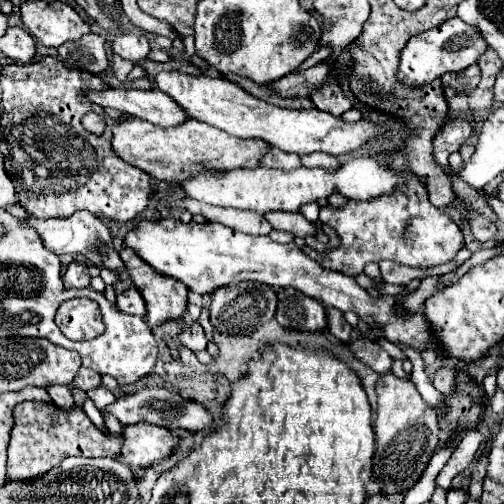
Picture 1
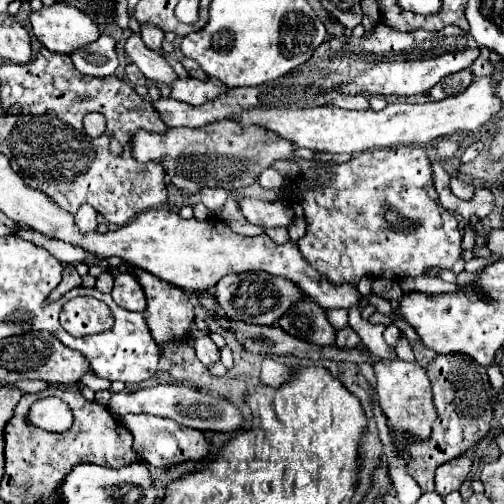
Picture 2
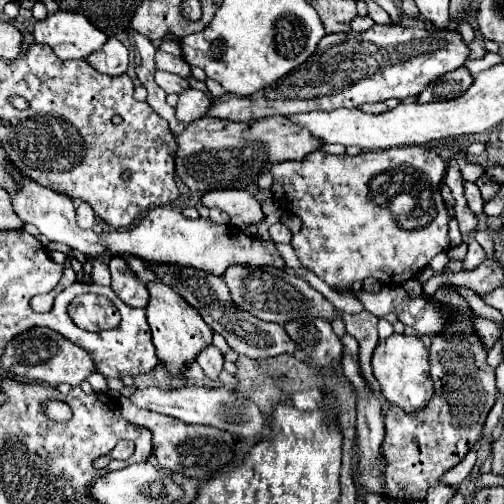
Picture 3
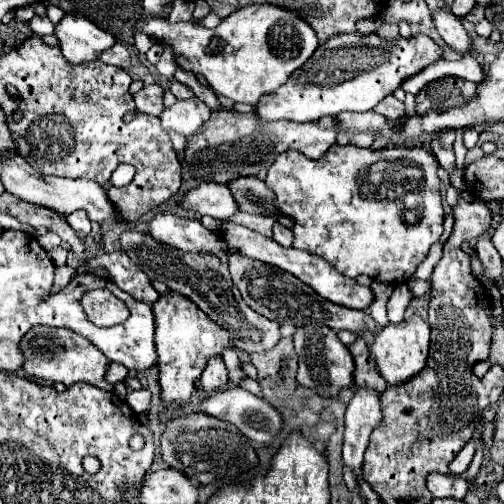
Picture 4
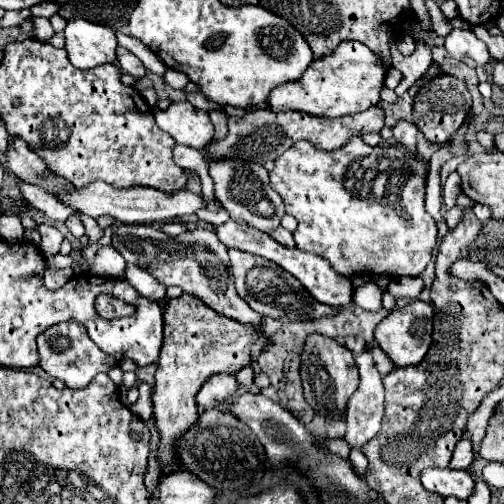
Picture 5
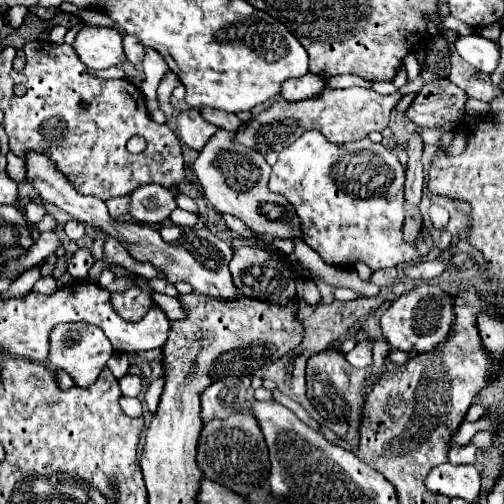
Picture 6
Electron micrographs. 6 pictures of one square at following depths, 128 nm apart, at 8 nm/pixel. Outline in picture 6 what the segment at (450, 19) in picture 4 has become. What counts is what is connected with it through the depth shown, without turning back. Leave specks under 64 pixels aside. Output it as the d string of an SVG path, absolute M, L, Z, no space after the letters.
M478 34L460 36L454 42L454 48L460 54L460 58L464 58L468 64L472 64L474 68L478 68L484 74L492 74L498 66L500 50L496 48L494 42L478 36Z

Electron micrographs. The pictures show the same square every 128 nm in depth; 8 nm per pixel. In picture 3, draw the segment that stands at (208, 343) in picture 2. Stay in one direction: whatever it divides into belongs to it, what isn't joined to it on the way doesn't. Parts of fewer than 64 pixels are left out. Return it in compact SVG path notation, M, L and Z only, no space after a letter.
M210 344L208 348L202 348L200 354L198 354L198 358L196 358L196 362L202 366L204 374L206 374L210 380L218 380L218 374L220 374L220 370L222 370L224 360L222 360L222 352L220 352L216 346Z

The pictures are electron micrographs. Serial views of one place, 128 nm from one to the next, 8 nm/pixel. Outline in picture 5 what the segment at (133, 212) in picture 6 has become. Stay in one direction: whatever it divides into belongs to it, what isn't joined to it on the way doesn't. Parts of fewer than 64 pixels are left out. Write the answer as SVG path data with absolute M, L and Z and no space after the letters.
M92 182L88 188L72 188L72 190L60 190L52 192L62 204L74 208L80 214L86 214L90 218L100 218L100 216L112 216L114 220L122 224L154 224L154 222L168 222L172 218L180 218L184 214L194 214L202 208L208 208L208 202L202 194L194 194L190 190L178 190L174 194L160 192L156 188L148 186L132 186L132 188L114 188L106 182Z

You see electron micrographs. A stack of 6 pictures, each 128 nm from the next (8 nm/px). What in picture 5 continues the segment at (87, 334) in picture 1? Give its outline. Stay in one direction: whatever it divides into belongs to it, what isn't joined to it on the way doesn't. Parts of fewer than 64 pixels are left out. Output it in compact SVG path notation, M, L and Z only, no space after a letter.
M98 296L96 298L96 312L98 316L102 316L104 320L114 320L114 318L124 318L124 316L132 316L136 312L136 308L132 304L126 304L124 300L118 300L114 296Z

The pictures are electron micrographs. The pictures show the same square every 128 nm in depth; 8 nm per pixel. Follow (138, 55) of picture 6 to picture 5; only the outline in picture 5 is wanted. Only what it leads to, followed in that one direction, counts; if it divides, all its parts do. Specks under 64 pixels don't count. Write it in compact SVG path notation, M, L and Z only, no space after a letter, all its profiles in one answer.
M122 46L116 48L116 60L118 60L118 66L122 68L122 72L132 74L134 78L142 78L142 76L146 74L144 64L142 64L130 50L126 50L126 48L122 48Z

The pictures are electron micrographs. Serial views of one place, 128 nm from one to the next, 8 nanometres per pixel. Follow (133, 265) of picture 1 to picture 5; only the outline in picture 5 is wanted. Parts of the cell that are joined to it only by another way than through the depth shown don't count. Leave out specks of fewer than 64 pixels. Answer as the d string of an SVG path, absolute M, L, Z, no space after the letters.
M182 294L180 298L166 300L164 302L164 344L160 350L160 360L158 360L158 370L156 370L156 386L154 386L154 420L160 430L160 446L158 446L158 456L162 462L164 472L170 470L170 466L176 462L174 460L174 442L184 432L196 422L198 410L196 410L196 394L200 386L208 380L212 374L236 374L240 368L250 364L250 346L258 340L258 334L252 326L244 326L236 320L230 320L226 316L216 314L212 308L202 304L196 296Z

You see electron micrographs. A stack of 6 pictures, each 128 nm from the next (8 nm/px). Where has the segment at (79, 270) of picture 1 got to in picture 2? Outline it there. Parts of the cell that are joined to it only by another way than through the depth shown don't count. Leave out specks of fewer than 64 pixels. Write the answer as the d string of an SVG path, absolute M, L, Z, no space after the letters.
M66 266L64 268L64 272L62 272L62 282L56 286L56 290L52 292L52 298L56 300L56 298L60 298L62 294L66 294L68 290L72 290L72 288L78 288L82 284L82 278L78 276L78 272L76 272L76 268L74 266Z

